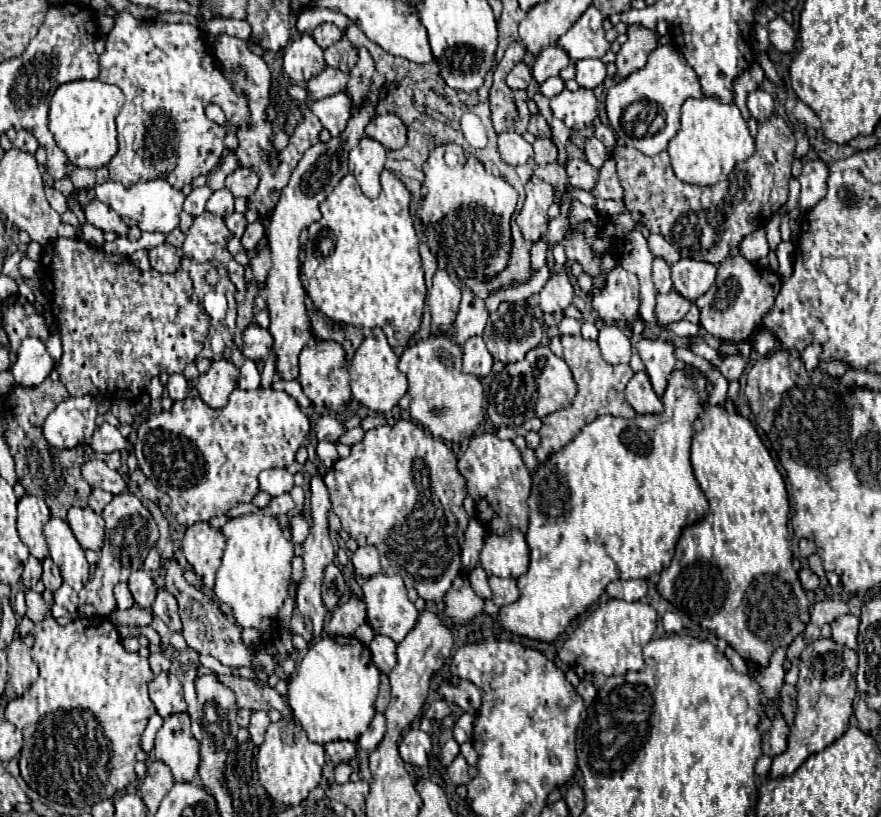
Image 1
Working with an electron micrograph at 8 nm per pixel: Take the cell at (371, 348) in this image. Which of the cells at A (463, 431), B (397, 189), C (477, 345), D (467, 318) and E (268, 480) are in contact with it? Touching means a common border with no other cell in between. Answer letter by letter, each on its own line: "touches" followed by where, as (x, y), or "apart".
A: touches (403, 374)
B: touches (384, 334)
C: apart
D: apart
E: apart

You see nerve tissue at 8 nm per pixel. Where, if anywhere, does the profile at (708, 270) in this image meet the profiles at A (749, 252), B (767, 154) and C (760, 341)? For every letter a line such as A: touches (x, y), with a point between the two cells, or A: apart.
A: apart
B: touches (699, 260)
C: apart

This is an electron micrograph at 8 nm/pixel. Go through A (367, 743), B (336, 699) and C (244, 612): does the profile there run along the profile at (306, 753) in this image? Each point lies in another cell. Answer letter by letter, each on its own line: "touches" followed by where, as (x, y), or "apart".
A: apart
B: touches (305, 730)
C: apart

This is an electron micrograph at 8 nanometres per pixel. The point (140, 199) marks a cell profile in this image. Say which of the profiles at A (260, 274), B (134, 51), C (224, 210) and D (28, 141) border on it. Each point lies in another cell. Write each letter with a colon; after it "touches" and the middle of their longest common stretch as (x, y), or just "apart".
A: apart
B: touches (146, 180)
C: apart
D: apart

